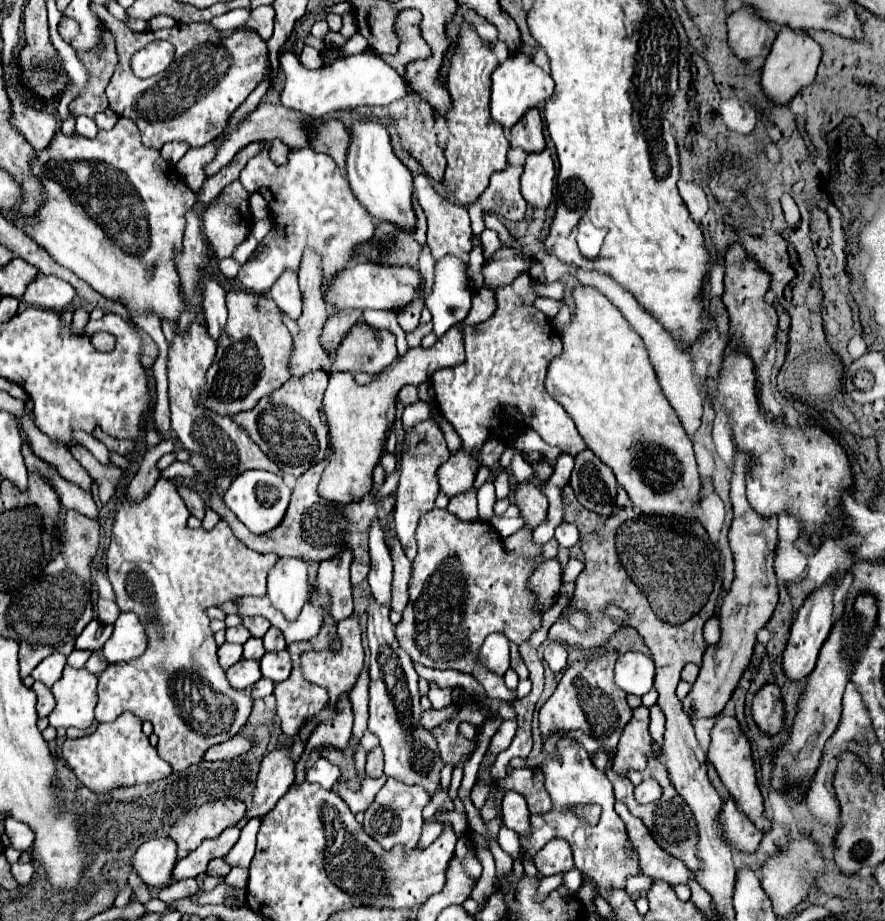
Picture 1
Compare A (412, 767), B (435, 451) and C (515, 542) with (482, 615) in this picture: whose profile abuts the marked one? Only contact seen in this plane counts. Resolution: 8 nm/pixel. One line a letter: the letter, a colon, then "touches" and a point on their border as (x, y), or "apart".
A: touches (401, 647)
B: touches (415, 531)
C: touches (517, 554)

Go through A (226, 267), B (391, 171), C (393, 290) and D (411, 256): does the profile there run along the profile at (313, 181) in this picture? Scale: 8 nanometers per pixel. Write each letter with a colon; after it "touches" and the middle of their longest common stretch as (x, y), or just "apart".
A: touches (237, 272)
B: touches (359, 201)
C: touches (340, 272)
D: touches (368, 242)

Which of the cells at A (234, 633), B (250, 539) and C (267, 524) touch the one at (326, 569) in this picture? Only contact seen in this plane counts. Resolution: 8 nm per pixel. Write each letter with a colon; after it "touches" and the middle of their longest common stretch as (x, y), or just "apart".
A: apart
B: touches (338, 553)
C: apart

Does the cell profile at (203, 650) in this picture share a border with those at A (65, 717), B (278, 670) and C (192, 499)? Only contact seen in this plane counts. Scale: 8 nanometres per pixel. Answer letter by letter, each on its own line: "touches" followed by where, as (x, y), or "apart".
A: touches (97, 698)
B: apart
C: touches (183, 501)

